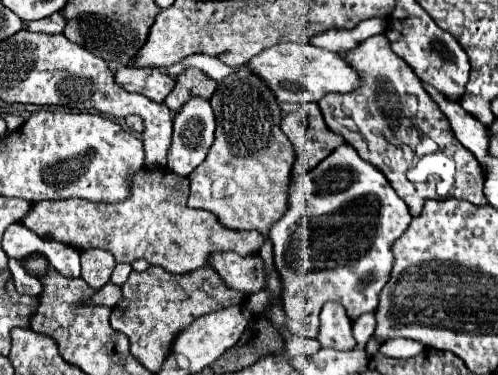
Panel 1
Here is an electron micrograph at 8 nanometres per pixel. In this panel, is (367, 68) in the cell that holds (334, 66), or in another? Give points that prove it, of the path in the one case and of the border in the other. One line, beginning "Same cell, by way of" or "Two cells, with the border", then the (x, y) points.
Two cells, with the border (318, 102), (326, 94), (352, 93), (352, 90), (357, 90), (360, 87), (362, 79), (355, 70), (352, 70), (351, 65), (347, 63), (341, 53)

